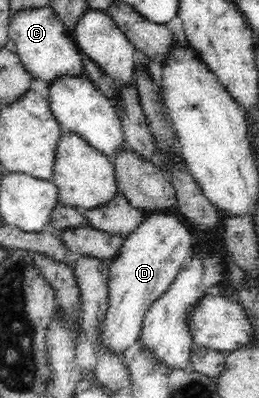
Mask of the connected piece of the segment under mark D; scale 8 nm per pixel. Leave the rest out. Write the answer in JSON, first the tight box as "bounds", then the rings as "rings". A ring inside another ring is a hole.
{"bounds":[99,211,205,357],"rings":[[[174,211],[146,213],[143,222],[124,236],[119,256],[109,266],[107,314],[99,327],[99,342],[111,356],[124,357],[124,351],[140,336],[146,312],[174,282],[190,252],[205,235],[196,232]]]}

